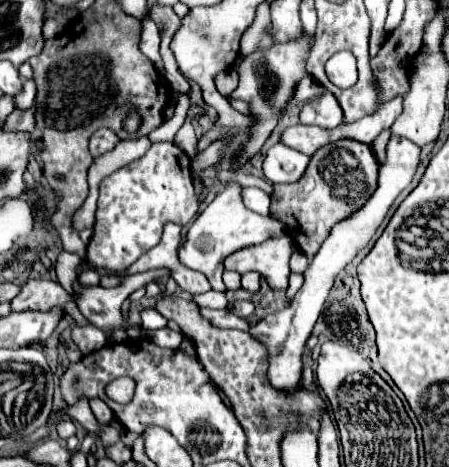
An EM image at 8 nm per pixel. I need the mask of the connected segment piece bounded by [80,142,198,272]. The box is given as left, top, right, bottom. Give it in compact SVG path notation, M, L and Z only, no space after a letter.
M174 142L152 144L152 148L142 158L122 166L120 170L112 172L108 178L100 182L100 198L98 198L94 234L86 248L86 256L80 262L84 264L86 270L104 268L112 272L122 272L160 242L162 228L166 222L176 222L176 224L186 226L194 220L196 214L198 214L198 200L196 200L196 192L192 184L190 158Z

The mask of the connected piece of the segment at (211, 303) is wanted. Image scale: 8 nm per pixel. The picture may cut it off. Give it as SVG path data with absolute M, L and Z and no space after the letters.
M210 290L204 294L193 296L193 300L200 306L210 309L225 309L228 301L225 293Z

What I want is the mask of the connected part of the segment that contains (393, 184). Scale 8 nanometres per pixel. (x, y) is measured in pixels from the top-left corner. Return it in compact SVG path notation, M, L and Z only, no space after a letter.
M390 138L388 146L386 146L386 160L380 164L376 192L368 198L368 202L360 210L352 212L352 216L348 216L348 220L342 220L332 228L328 238L322 242L322 248L318 250L318 254L312 258L308 270L304 272L304 284L296 292L292 302L282 312L268 314L264 320L250 326L248 334L254 340L260 340L260 344L264 344L264 348L268 350L268 378L270 378L270 384L278 392L292 396L300 390L304 344L312 336L312 328L324 308L326 296L334 284L336 274L340 270L344 270L368 246L370 238L374 236L378 226L384 222L386 212L390 210L390 206L398 198L398 194L412 182L414 172L420 164L420 152L422 152L420 146L412 144L406 138Z

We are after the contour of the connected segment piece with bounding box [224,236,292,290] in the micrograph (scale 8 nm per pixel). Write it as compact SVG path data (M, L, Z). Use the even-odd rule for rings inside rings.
M282 236L282 238L268 238L268 242L262 242L258 246L242 248L224 260L224 268L236 270L238 274L256 270L262 276L266 276L268 284L274 290L286 290L290 274L288 260L292 254L290 242L292 240L288 240L288 236Z

